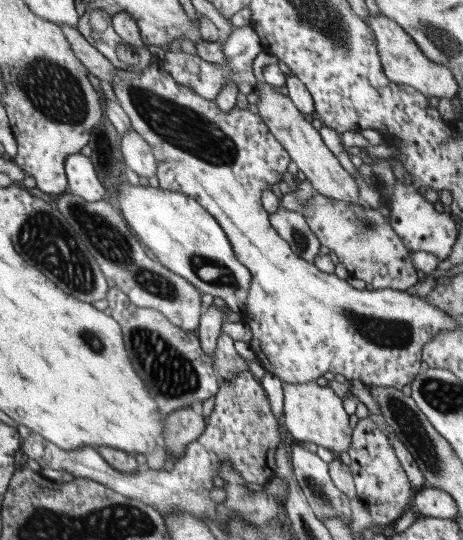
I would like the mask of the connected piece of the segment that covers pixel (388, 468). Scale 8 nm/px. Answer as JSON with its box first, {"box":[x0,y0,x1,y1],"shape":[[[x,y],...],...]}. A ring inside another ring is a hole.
{"box":[348,417,415,524],"shape":[[[370,417],[361,418],[353,428],[348,453],[349,467],[354,477],[358,499],[369,510],[374,524],[394,524],[411,506],[415,491],[394,452],[389,437],[378,429]]]}

